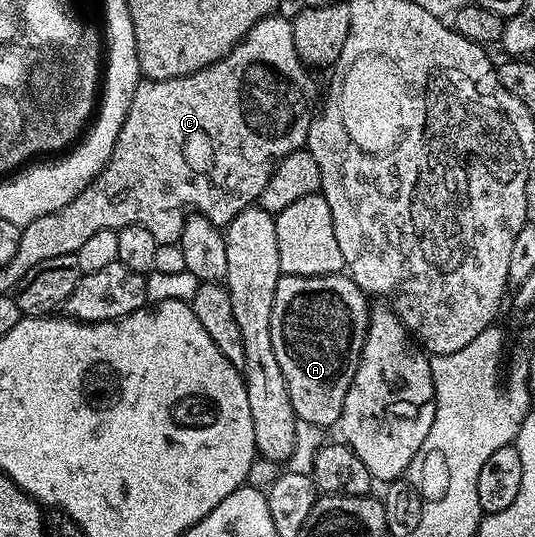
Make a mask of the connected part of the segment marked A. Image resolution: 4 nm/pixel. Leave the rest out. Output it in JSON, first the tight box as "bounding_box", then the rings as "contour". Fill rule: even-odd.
{"bounding_box":[272,273,371,426],"contour":[[[287,273],[276,283],[276,299],[272,299],[272,348],[280,362],[280,371],[288,383],[288,395],[292,399],[294,416],[304,423],[337,426],[342,420],[344,395],[352,387],[352,379],[358,370],[360,355],[364,347],[366,329],[370,326],[371,302],[367,294],[349,275],[329,273],[305,277]]]}

